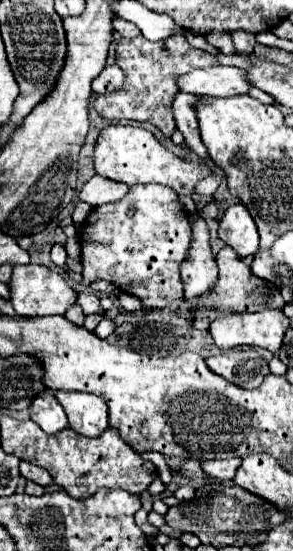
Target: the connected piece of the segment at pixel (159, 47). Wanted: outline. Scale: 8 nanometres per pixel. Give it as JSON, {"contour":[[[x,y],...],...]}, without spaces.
{"contour":[[[143,35],[133,37],[133,39],[121,39],[117,45],[117,65],[125,73],[125,87],[109,93],[109,95],[99,95],[95,101],[95,109],[101,117],[109,121],[147,121],[155,125],[167,139],[175,133],[177,125],[171,113],[171,97],[179,93],[177,77],[189,73],[191,69],[209,69],[219,65],[219,61],[201,51],[195,49],[187,43],[185,35],[171,35],[163,41],[149,41]]]}

